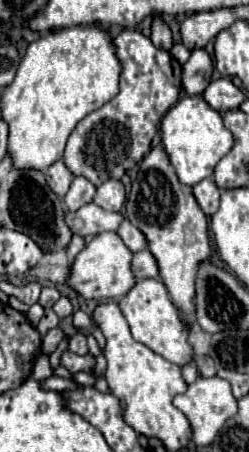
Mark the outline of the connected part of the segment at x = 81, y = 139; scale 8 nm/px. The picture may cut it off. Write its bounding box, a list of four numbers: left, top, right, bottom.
[63,30,181,184]

